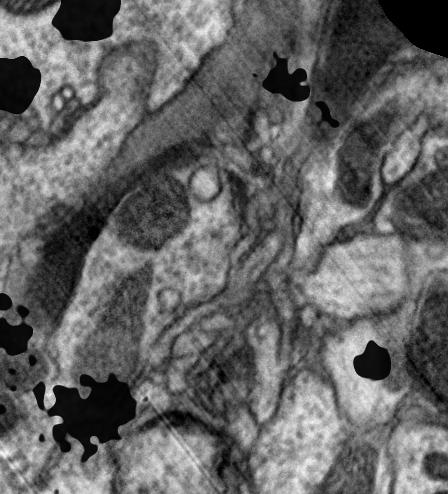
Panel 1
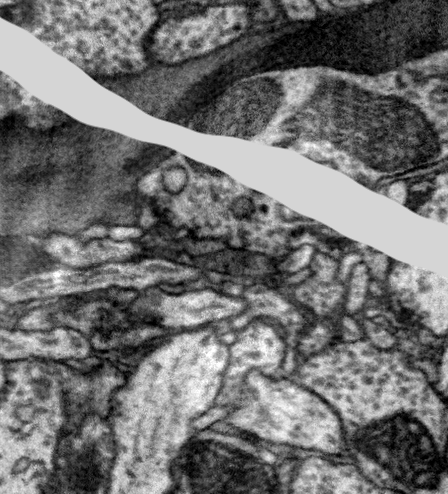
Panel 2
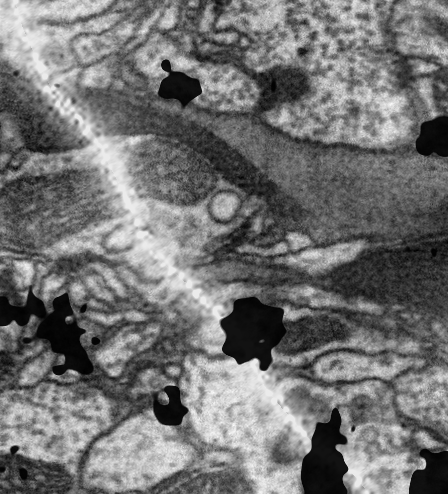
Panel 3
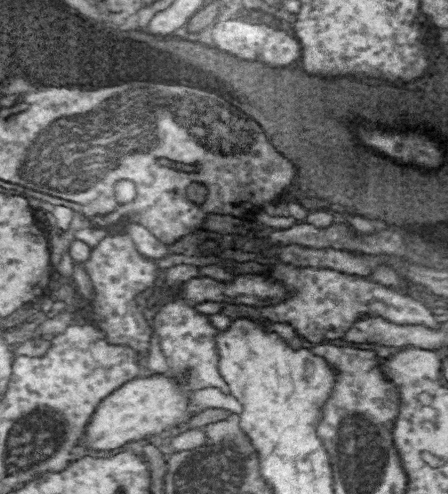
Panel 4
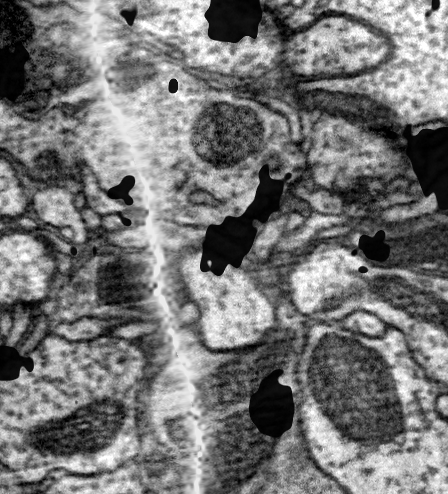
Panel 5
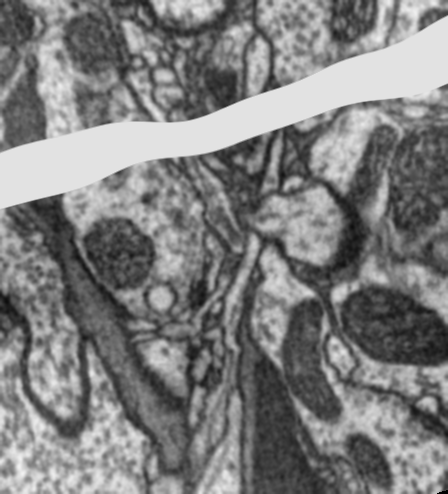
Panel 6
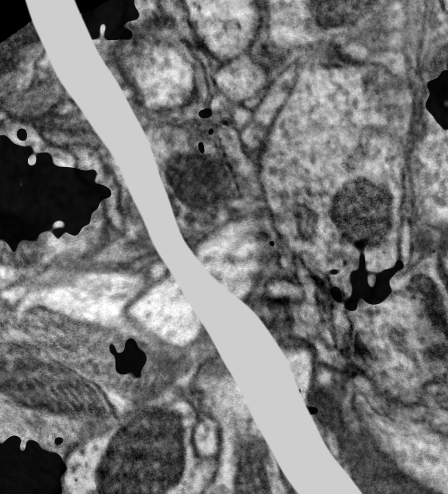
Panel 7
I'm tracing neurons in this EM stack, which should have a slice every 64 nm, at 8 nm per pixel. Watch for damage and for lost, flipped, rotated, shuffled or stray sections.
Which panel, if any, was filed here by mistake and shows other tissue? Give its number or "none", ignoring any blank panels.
none

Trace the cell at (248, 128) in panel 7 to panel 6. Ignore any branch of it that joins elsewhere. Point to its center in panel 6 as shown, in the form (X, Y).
(166, 96)

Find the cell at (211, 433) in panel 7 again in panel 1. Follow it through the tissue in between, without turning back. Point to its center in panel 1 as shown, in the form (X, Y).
(397, 163)

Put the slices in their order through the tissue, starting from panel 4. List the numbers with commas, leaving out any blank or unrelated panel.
4, 2, 3, 1, 6, 5, 7

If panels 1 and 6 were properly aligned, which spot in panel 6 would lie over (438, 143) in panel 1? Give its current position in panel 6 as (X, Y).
(373, 381)

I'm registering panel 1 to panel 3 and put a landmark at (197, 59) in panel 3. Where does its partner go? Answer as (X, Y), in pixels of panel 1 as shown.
(61, 142)

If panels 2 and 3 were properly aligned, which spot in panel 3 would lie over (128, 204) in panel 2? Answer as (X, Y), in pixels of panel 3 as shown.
(268, 223)

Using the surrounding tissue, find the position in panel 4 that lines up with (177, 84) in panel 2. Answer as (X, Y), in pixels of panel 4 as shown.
(274, 94)

